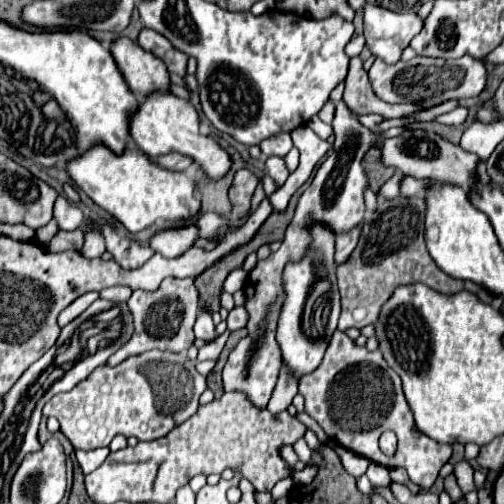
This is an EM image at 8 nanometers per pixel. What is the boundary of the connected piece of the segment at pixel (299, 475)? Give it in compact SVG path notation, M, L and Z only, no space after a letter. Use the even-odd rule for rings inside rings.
M307 465L303 471L293 471L293 481L297 485L307 485L315 479L315 465Z

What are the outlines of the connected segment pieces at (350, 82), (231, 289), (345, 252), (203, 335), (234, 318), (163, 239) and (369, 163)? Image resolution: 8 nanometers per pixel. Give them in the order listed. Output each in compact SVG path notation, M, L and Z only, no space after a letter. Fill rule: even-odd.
M359 57L351 59L349 65L349 75L345 79L345 93L343 101L355 115L367 115L367 113L377 113L383 115L385 119L397 119L397 117L411 117L425 107L415 107L415 105L389 105L381 101L367 79L367 71L363 69L363 61Z
M237 269L237 271L231 271L229 273L229 277L225 279L225 283L223 283L223 291L225 293L237 293L241 287L243 287L243 283L245 283L245 277L247 277L247 271L245 269Z
M353 229L349 233L341 233L335 241L335 265L343 265L351 257L351 251L355 249L355 243L359 239L359 229Z
M201 309L197 315L197 321L195 321L195 337L203 339L205 343L211 343L215 339L215 335L217 333L215 333L215 325L211 321L211 313Z
M235 307L233 311L229 311L229 317L227 317L229 331L241 329L241 327L245 327L245 323L247 323L247 311L243 307Z
M189 225L185 229L173 229L173 231L157 233L149 241L149 245L155 253L159 253L167 259L175 259L175 257L183 255L187 249L191 249L191 245L195 245L197 239L199 239L199 229L195 225Z
M369 149L367 155L363 157L363 167L367 169L367 175L369 175L369 185L371 185L371 191L373 193L379 193L381 185L393 177L395 169L393 167L387 167L383 165L383 161L379 159L379 149Z

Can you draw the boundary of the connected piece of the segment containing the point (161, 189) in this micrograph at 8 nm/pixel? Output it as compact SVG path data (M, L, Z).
M91 147L67 167L71 179L99 207L109 211L131 233L151 227L157 219L181 223L199 215L201 199L195 195L195 181L183 173L159 169L147 155L127 147L125 155L113 155L107 147Z

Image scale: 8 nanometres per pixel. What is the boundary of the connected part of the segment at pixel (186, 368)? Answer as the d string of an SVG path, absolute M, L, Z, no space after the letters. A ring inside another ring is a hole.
M147 351L125 359L117 367L99 365L85 381L73 387L69 393L55 395L45 407L45 417L55 417L61 423L61 433L71 441L75 451L91 451L97 447L109 447L115 435L137 437L139 441L153 441L167 435L179 423L187 421L197 413L199 397L207 389L207 381L197 373L195 365L187 359L187 353L167 353L167 351Z

